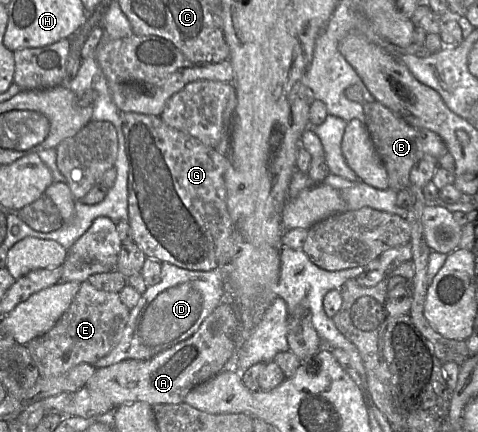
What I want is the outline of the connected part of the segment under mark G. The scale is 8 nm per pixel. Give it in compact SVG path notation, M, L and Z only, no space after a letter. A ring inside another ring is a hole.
M121 112L122 129L128 158L131 161L131 172L128 186L128 221L133 233L133 241L139 246L147 258L167 262L188 270L207 271L221 268L233 260L237 246L233 241L233 224L227 207L227 192L224 181L226 169L225 156L202 143L199 139L167 125L160 116L134 112Z

